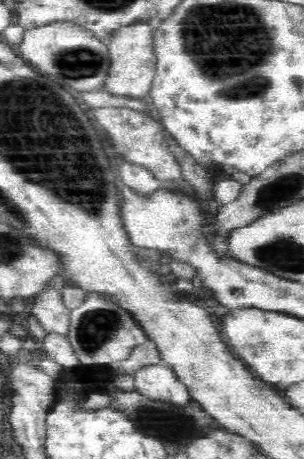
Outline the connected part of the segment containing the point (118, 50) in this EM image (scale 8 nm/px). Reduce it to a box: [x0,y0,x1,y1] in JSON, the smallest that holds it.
[102,24,155,98]

